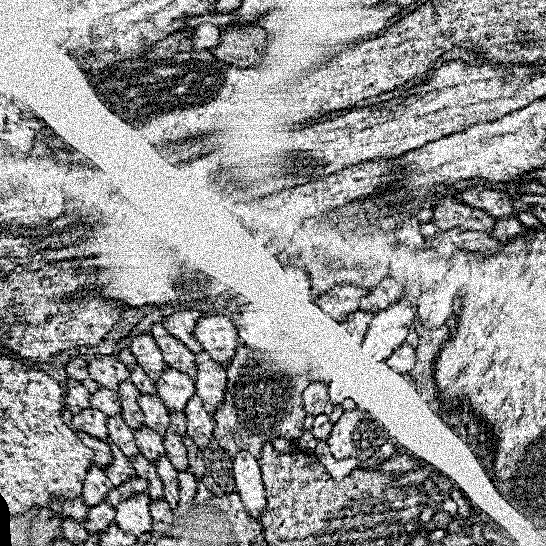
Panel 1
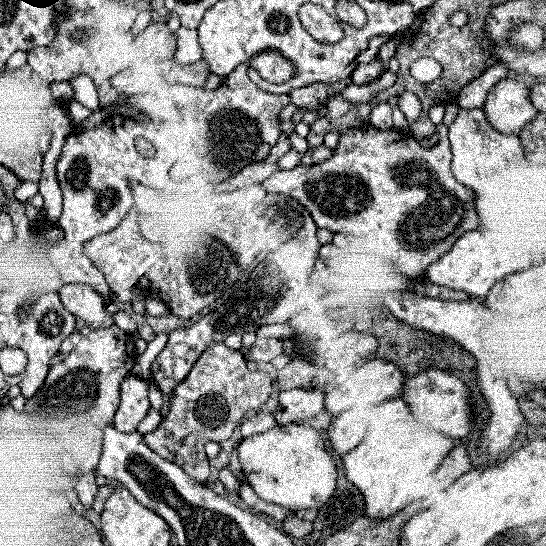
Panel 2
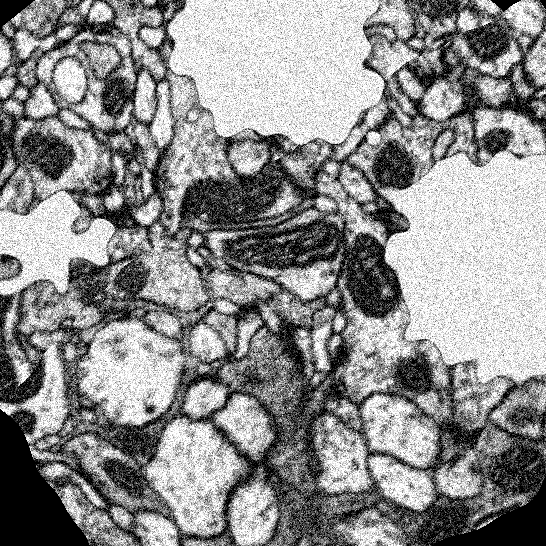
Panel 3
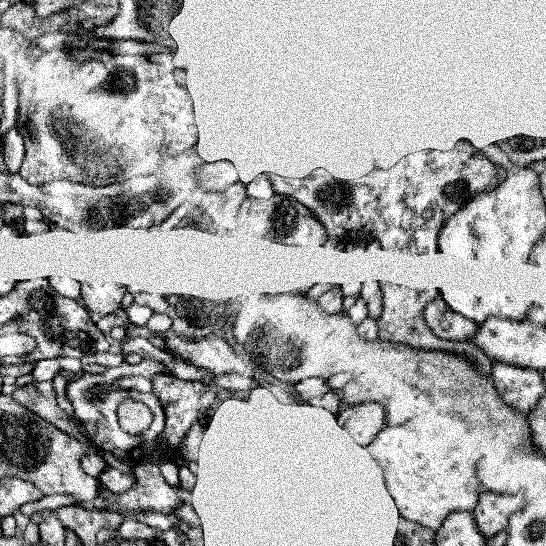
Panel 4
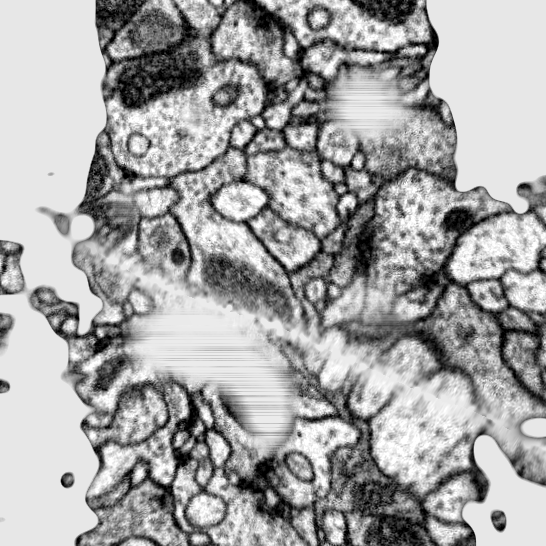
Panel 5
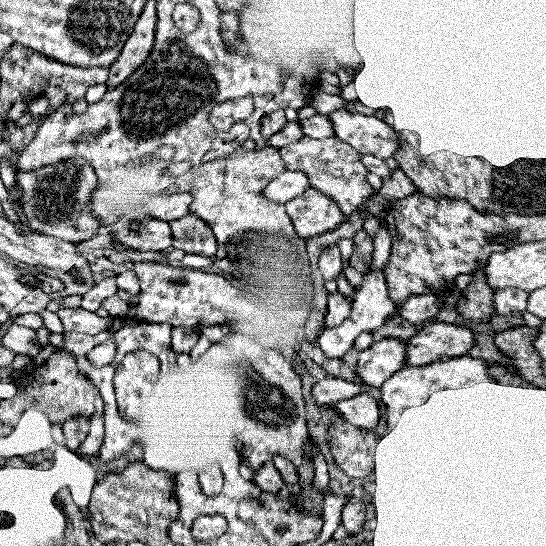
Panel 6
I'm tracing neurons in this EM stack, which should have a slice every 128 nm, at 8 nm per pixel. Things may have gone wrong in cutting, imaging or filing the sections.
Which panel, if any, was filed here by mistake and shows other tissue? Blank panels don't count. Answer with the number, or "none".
1

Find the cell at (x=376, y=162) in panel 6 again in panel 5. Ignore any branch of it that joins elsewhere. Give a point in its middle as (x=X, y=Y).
(x=335, y=175)

